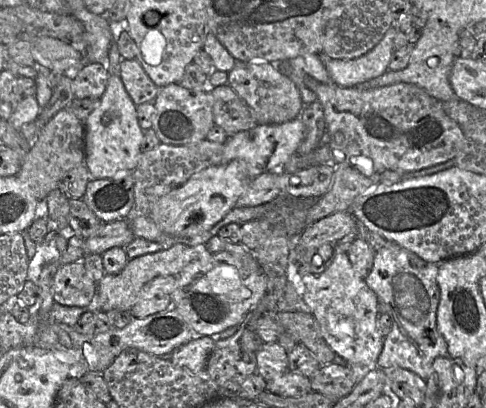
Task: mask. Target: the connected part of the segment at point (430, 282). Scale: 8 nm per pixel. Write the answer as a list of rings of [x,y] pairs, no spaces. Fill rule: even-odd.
[[[387,242],[375,251],[372,269],[365,281],[378,302],[385,306],[392,323],[377,359],[379,368],[400,367],[427,380],[433,361],[437,357],[448,356],[447,343],[437,329],[436,314],[440,298],[438,266],[393,242]]]

